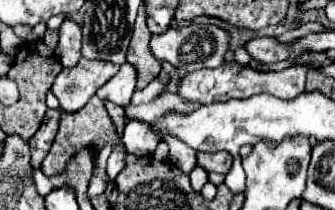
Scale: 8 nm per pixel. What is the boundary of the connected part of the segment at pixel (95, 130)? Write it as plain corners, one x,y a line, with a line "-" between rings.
95,95
95,97
89,99
89,103
83,109
79,109
75,113
63,113
59,133
53,141
53,147
51,147
49,155
45,157
45,161
41,165
41,171
45,175
59,175
61,171
65,171
68,161
75,156
79,149
87,148
96,155
99,149
102,149
108,143
117,147
117,145
121,145
121,137
115,129
115,123
111,121
109,113
103,107
103,101
99,101
99,97

